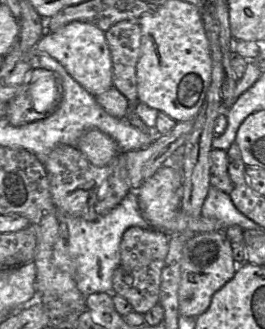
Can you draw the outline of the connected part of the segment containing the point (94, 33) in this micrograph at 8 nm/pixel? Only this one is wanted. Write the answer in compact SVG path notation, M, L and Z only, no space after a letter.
M74 21L54 32L45 32L36 49L56 59L67 73L87 92L97 96L113 86L112 62L105 32L96 26Z

